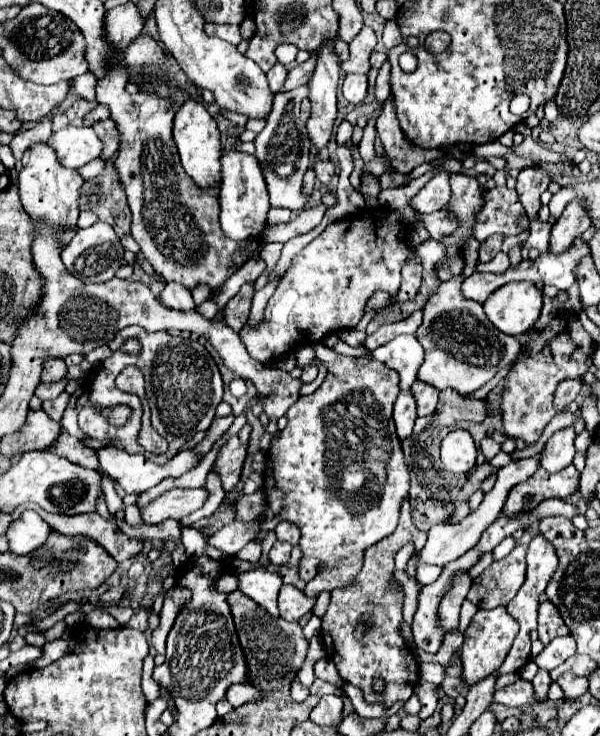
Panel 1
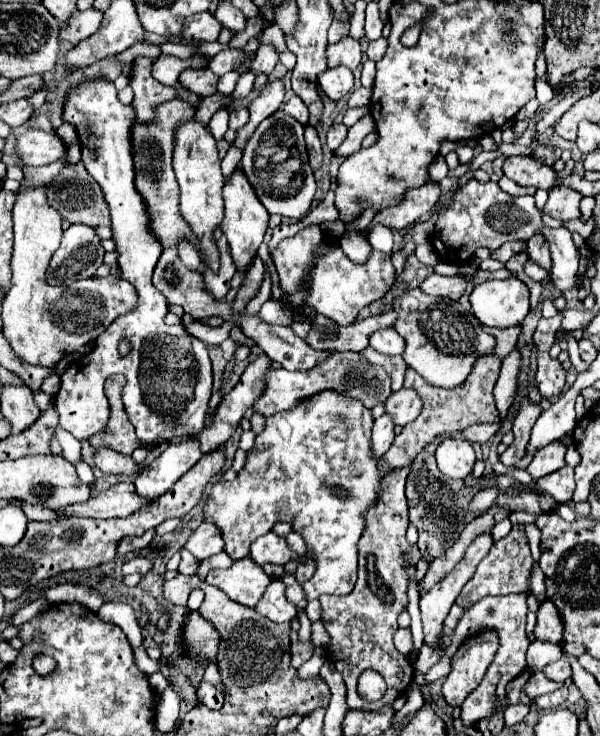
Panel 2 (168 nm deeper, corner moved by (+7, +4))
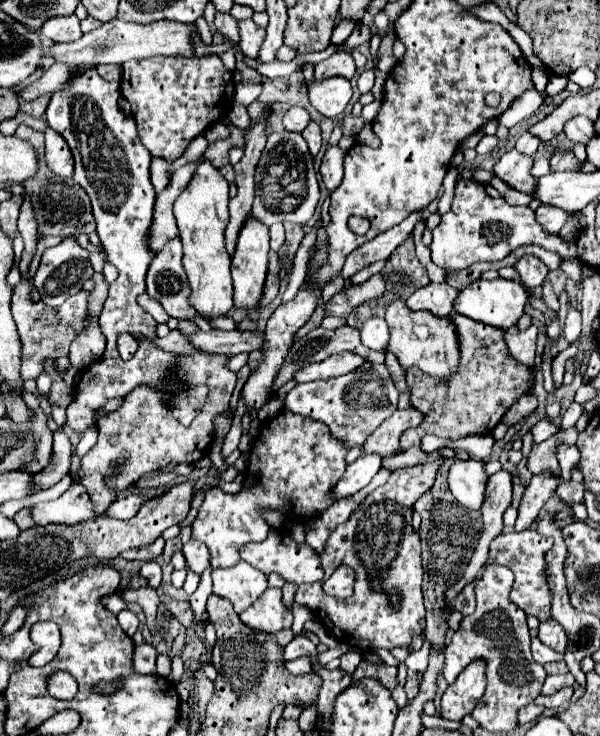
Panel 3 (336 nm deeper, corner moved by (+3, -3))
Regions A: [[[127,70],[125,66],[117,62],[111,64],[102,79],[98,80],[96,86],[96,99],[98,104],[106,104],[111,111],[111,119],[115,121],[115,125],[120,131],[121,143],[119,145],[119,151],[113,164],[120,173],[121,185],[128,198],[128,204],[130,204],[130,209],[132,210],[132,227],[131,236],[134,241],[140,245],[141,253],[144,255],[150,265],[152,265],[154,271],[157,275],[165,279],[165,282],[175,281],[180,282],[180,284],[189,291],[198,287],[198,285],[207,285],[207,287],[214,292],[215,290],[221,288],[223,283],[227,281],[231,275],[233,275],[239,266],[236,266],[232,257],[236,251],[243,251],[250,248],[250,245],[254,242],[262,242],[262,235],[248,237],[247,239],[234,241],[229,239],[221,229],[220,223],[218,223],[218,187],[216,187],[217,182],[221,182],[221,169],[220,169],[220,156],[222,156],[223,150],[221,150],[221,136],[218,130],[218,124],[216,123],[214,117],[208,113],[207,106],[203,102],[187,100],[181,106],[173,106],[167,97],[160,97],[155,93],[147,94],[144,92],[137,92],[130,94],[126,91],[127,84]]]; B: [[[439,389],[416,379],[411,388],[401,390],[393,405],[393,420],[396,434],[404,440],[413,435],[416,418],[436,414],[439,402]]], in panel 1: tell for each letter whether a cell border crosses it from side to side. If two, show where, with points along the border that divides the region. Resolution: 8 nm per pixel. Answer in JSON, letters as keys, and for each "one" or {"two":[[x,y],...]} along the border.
{"A":{"two":[[178,107],[173,116],[171,134],[181,166],[198,185],[207,186],[215,184]]},"B":{"two":[[411,388],[412,396],[416,402],[417,416]]}}

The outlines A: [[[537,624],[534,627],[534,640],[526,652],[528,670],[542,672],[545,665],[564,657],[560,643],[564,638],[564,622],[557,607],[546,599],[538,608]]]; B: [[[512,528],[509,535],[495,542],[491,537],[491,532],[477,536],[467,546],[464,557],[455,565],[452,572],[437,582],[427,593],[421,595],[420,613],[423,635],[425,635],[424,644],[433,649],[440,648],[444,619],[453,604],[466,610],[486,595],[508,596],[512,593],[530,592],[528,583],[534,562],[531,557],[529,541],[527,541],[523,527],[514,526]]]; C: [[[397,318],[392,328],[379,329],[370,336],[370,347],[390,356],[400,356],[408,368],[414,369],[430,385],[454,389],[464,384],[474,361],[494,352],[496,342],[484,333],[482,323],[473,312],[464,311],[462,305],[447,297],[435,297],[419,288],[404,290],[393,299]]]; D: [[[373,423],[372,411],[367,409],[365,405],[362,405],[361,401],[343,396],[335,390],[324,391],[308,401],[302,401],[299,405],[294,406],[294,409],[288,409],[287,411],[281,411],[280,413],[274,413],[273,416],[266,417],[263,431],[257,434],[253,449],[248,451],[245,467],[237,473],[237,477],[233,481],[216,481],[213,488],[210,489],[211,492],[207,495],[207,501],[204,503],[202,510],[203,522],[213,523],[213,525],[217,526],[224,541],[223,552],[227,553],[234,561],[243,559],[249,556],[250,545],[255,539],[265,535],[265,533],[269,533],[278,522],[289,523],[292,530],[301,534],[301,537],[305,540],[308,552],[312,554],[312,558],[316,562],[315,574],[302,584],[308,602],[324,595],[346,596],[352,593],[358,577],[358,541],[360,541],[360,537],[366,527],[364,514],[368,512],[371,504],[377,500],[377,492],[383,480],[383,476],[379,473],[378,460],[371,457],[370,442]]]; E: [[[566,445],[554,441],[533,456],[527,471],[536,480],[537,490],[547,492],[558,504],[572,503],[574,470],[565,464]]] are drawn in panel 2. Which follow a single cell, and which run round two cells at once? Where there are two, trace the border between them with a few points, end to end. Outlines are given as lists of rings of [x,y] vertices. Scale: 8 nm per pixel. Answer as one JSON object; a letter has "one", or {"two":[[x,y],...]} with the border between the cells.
{"A":{"two":[[534,638],[547,641],[559,644]]},"B":{"two":[[493,541],[488,552],[478,562],[474,573],[458,592],[454,600],[455,603]]},"C":{"two":[[392,327],[404,340],[404,349],[400,356]]},"D":"one","E":{"two":[[566,464],[551,472],[536,480]]}}

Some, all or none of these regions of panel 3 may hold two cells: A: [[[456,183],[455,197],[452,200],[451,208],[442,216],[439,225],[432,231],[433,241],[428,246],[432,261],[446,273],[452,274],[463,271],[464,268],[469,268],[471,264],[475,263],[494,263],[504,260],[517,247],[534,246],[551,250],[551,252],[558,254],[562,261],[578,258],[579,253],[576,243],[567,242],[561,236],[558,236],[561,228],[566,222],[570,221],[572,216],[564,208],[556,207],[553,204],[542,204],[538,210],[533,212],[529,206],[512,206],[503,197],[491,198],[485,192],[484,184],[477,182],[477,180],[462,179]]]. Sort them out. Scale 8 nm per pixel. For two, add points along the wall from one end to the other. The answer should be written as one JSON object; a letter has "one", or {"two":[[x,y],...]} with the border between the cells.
{"A":{"two":[[535,212],[536,221],[546,231],[557,235]]}}

